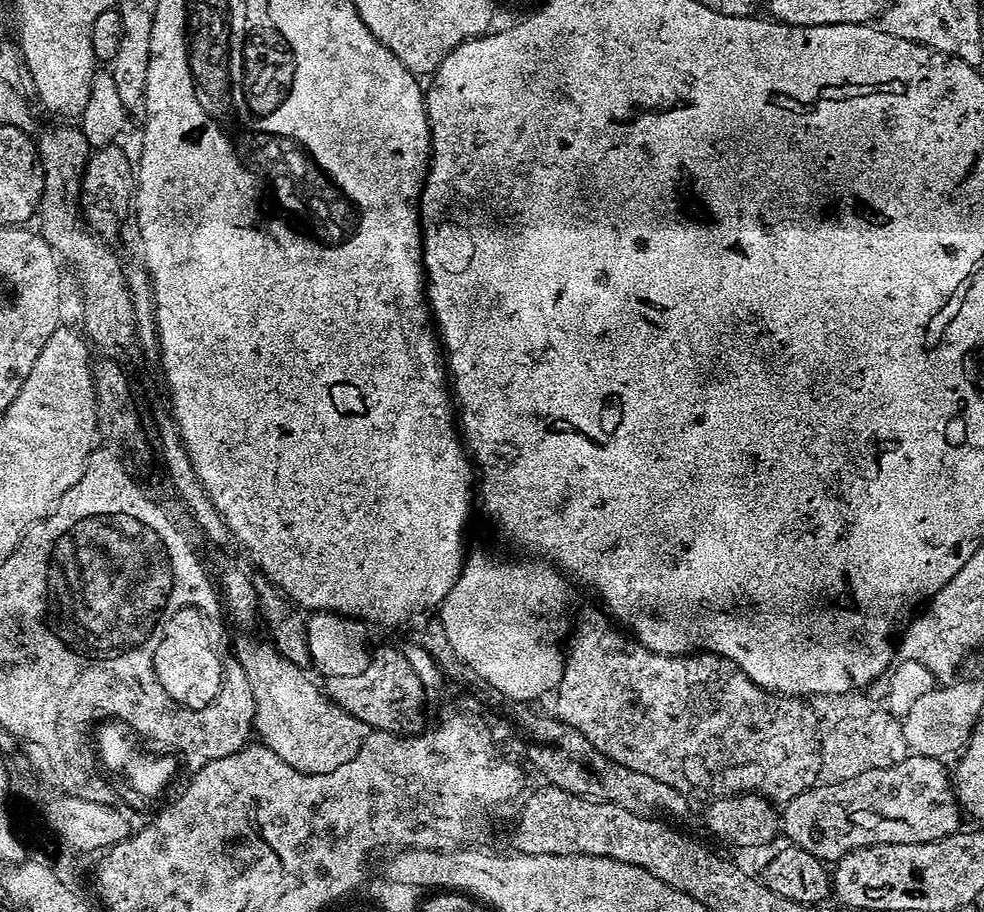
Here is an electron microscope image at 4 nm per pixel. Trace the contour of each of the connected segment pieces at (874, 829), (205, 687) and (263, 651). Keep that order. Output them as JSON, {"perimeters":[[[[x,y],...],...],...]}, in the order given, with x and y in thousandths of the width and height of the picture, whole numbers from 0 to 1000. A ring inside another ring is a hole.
{"perimeters":[[[[924,827],[919,834],[899,843],[880,844],[880,850],[849,863],[828,864],[813,870],[807,882],[795,887],[795,917],[802,927],[819,932],[838,945],[854,943],[867,930],[885,925],[936,925],[977,911],[978,887],[972,879],[968,852],[959,843],[960,834],[949,829]]],[[[189,666],[177,673],[166,692],[165,703],[157,717],[158,741],[170,763],[181,774],[191,774],[194,779],[205,779],[212,770],[214,761],[226,750],[226,725],[202,667]]],[[[252,695],[244,696],[248,697],[241,700],[238,718],[249,735],[250,742],[253,743],[254,755],[257,757],[258,779],[260,780],[258,803],[259,806],[264,806],[264,811],[268,815],[265,817],[271,823],[283,827],[283,831],[287,831],[291,840],[299,840],[299,844],[311,849],[335,849],[343,844],[343,840],[359,833],[365,827],[368,814],[372,814],[376,802],[374,794],[368,792],[368,787],[360,787],[360,783],[341,773],[333,764],[330,755],[326,751],[324,754],[312,741],[314,738],[310,734],[287,721],[287,717],[283,717],[283,713],[275,704],[269,704],[267,701],[266,703],[255,702]]]]}

